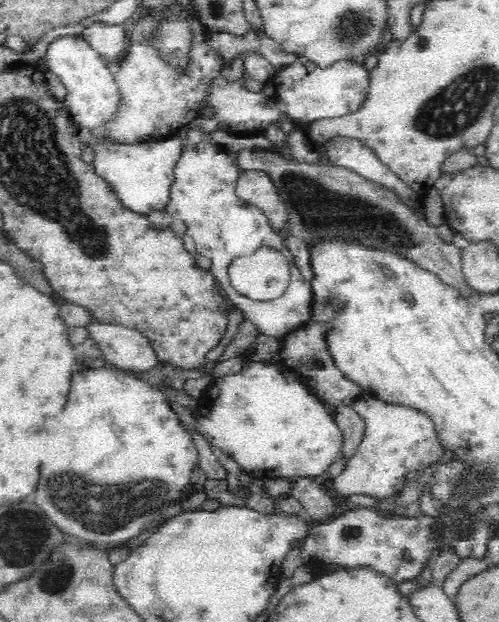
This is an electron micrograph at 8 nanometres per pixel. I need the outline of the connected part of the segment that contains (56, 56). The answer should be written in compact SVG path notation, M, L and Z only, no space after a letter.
M60 36L50 42L45 54L45 71L53 72L64 84L67 96L65 106L79 128L96 128L106 126L116 118L120 108L120 89L116 83L114 70L103 56L90 46L88 41L78 36Z

